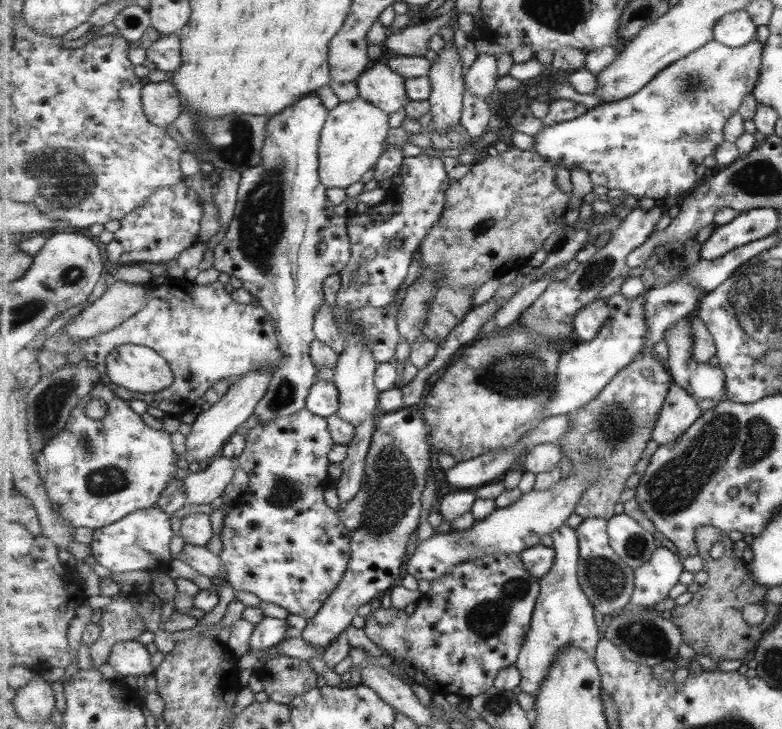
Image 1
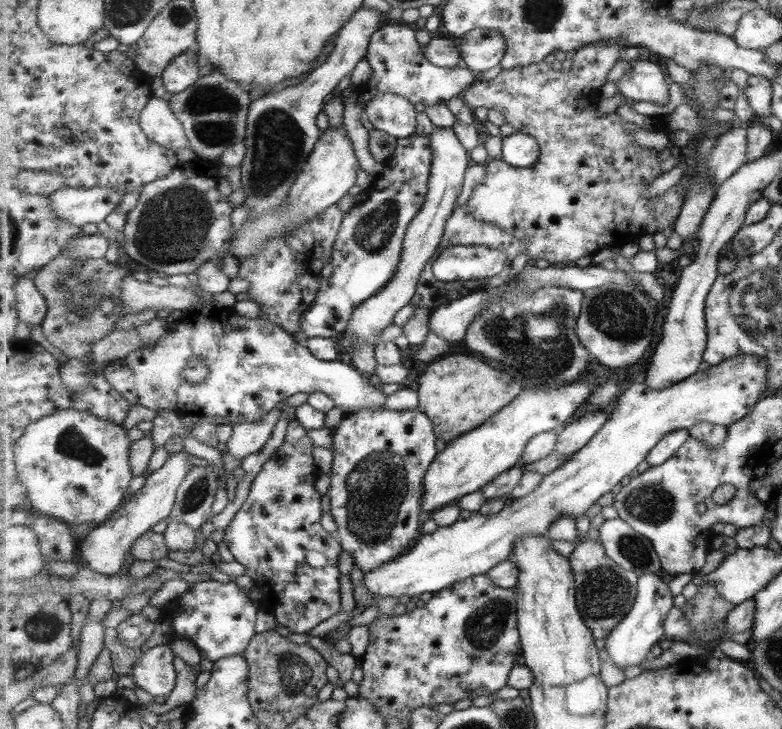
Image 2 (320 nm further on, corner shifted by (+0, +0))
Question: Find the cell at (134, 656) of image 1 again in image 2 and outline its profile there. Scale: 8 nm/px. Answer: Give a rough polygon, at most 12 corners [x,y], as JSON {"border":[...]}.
{"border":[[151,647],[137,661],[133,680],[153,697],[176,687],[176,653]]}

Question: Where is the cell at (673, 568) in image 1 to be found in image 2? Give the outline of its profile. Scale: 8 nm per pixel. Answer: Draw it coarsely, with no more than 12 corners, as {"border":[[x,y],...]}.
{"border":[[661,575],[638,579],[632,612],[605,640],[621,670],[664,639],[673,593]]}

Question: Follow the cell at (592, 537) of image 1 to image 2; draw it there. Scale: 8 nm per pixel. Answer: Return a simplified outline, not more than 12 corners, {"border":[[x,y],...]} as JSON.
{"border":[[601,538],[568,558],[585,624],[607,639],[632,612],[638,573]]}

